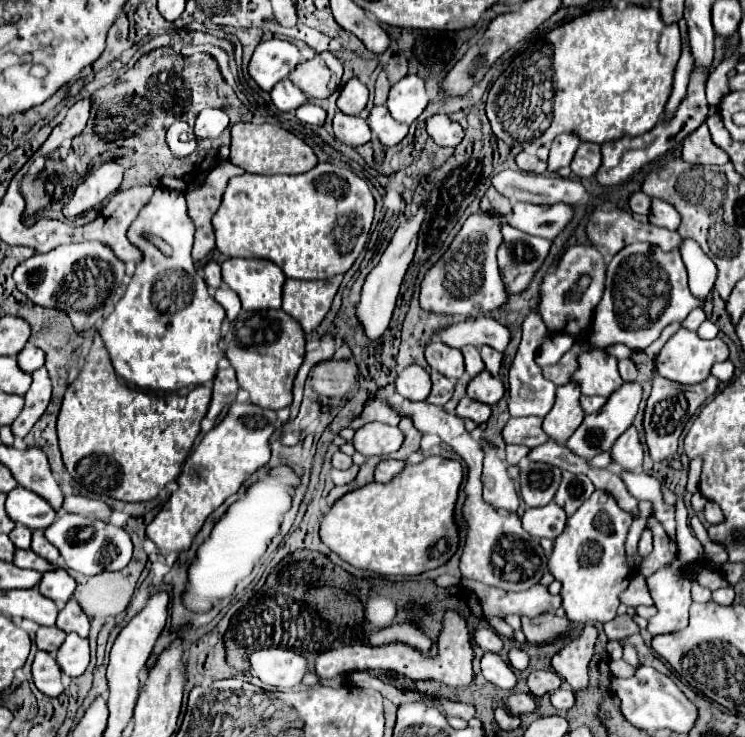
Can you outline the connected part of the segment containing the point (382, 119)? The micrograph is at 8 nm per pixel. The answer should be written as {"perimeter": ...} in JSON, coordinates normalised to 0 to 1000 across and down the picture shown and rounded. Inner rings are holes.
{"perimeter":[[[502,144],[497,157],[491,160],[499,182],[515,195],[515,198],[532,198],[542,190],[542,185],[548,182],[548,171],[532,166],[523,155],[518,144]]]}

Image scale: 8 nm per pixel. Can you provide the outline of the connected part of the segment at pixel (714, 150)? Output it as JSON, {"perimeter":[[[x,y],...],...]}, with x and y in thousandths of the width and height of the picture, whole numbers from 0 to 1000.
{"perimeter":[[[942,168],[937,176],[932,176],[915,195],[915,217],[926,223],[974,223],[977,212],[972,204],[958,198],[950,171]]]}

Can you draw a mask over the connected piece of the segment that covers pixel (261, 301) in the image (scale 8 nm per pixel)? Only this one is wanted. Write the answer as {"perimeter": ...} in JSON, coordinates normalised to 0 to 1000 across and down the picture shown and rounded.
{"perimeter":[[[306,350],[298,355],[298,380],[322,402],[328,421],[376,418],[381,369],[360,353]]]}

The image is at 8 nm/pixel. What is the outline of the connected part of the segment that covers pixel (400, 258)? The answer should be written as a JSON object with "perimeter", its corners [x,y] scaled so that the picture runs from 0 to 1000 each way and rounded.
{"perimeter":[[[564,282],[558,288],[558,293],[537,301],[537,307],[534,307],[529,323],[523,326],[521,336],[515,339],[510,355],[505,358],[505,364],[499,364],[499,369],[489,380],[486,402],[483,402],[483,410],[478,412],[478,431],[481,431],[481,440],[486,442],[489,456],[494,461],[507,461],[515,453],[515,448],[521,445],[521,440],[523,440],[526,421],[532,415],[532,404],[534,404],[534,396],[537,396],[540,377],[542,377],[542,372],[548,366],[548,358],[556,350],[556,339],[558,339],[558,328],[561,328],[561,312],[564,312],[566,299],[569,299],[569,282]]]}

